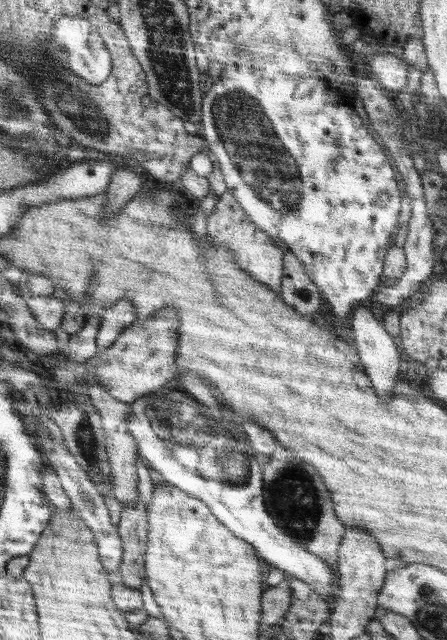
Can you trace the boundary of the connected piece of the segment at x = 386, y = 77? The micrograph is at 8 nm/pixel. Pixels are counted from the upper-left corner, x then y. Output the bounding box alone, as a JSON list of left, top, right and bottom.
[366,52,409,91]

